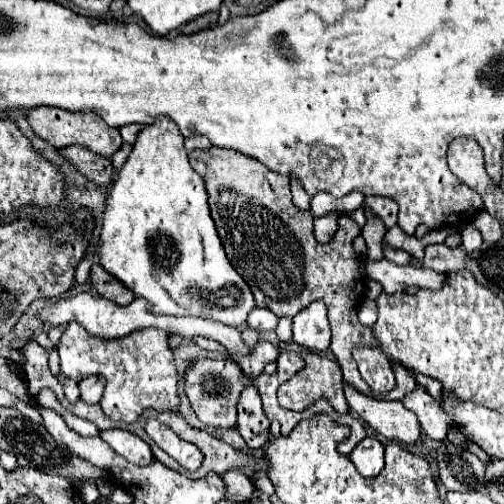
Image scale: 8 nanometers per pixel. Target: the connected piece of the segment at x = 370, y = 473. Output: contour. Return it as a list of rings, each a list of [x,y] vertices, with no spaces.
[[[365,437],[351,453],[351,461],[363,477],[377,477],[383,471],[383,445],[373,437]]]

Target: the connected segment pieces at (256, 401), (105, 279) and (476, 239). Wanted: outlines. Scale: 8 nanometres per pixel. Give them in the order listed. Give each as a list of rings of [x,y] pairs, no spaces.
[[[247,385],[241,391],[237,403],[237,431],[245,439],[249,449],[263,449],[269,441],[269,419],[261,407],[261,397],[257,387]]]
[[[101,265],[91,267],[91,283],[103,297],[115,301],[117,305],[127,305],[135,299],[135,293],[129,293],[129,289],[115,277],[111,277],[111,273],[107,273]]]
[[[465,225],[463,231],[461,231],[461,245],[465,247],[467,253],[473,253],[475,249],[479,249],[483,243],[481,239],[481,233],[473,227],[473,225]]]

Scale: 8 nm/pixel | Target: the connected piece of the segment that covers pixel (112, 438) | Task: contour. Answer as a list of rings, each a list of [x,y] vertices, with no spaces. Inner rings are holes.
[[[109,429],[109,431],[101,431],[99,435],[107,445],[111,445],[111,449],[115,449],[119,455],[123,455],[127,461],[139,465],[139,467],[147,467],[155,461],[155,455],[151,453],[151,447],[135,437],[131,431],[125,429]]]

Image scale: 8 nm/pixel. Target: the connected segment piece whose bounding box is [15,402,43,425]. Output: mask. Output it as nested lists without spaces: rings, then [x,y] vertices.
[[[18,402],[15,405],[15,408],[20,411],[22,415],[25,415],[27,419],[31,419],[32,421],[35,421],[35,423],[39,423],[40,425],[43,424],[42,417],[36,408],[30,405],[26,405],[22,402]]]

